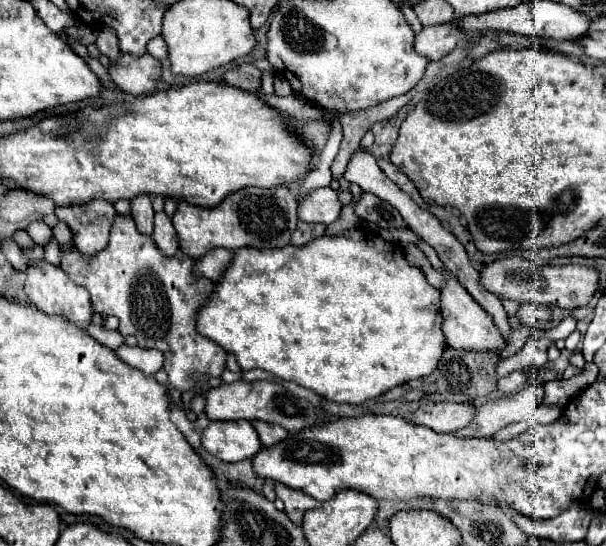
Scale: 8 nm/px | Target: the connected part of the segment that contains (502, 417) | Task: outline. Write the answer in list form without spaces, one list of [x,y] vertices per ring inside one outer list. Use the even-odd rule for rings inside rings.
[[[526,383],[518,393],[500,397],[494,401],[486,401],[484,405],[476,405],[474,419],[456,431],[458,437],[492,437],[496,431],[506,427],[508,423],[520,421],[528,411],[538,407],[544,399],[542,383]]]

